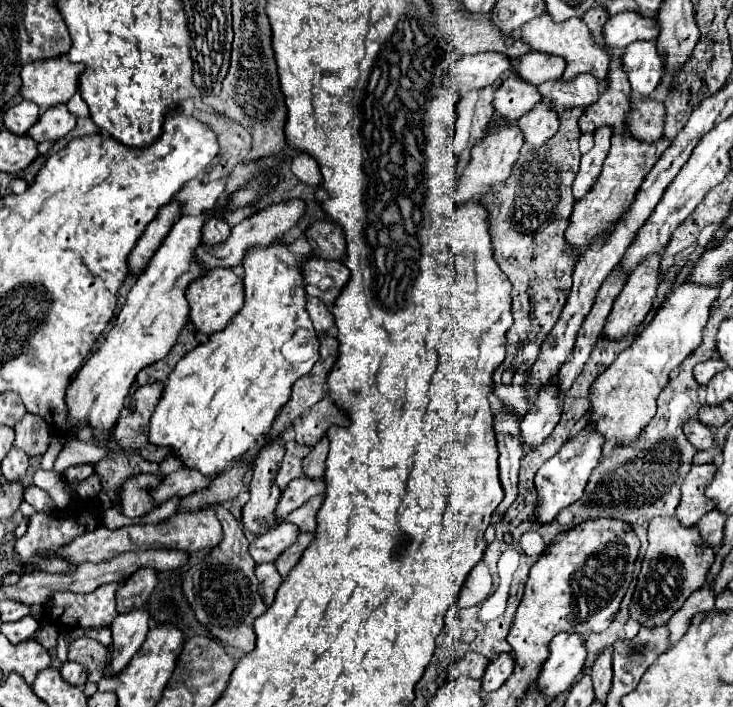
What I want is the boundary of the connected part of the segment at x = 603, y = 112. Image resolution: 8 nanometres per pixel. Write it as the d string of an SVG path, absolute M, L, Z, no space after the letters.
M621 58L611 60L611 74L607 74L607 90L601 90L599 100L585 108L579 126L581 132L593 132L599 126L613 126L615 132L625 128L625 114L629 112L631 86L627 82L627 74L623 74Z

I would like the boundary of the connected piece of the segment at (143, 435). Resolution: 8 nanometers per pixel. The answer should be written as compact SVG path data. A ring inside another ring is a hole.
M161 382L141 386L135 392L135 396L131 398L127 416L123 416L113 430L113 438L121 446L123 452L137 450L143 460L157 462L157 464L171 454L171 450L159 448L159 446L153 446L147 442L149 420L151 420L151 414L155 410L161 394L163 394Z

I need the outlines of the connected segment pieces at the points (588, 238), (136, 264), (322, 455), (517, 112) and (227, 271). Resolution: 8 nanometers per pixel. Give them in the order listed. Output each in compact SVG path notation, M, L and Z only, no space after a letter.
M629 132L613 134L611 150L603 162L603 170L601 170L595 186L575 204L575 210L571 214L571 224L565 232L567 242L573 244L575 248L585 250L589 244L593 244L597 234L611 228L615 224L615 220L629 208L643 178L647 176L651 166L655 166L655 162L661 158L661 154L665 152L665 148L669 144L671 144L671 140L667 140L667 138L661 138L661 142L639 142Z
M173 200L167 206L163 206L159 210L157 218L147 226L147 230L143 232L143 236L139 238L137 246L133 248L133 252L129 256L129 270L133 274L141 274L145 270L147 262L151 260L151 256L155 254L155 250L159 248L159 244L163 242L163 238L171 230L179 212L181 212L181 204L177 200Z
M323 436L311 448L311 452L307 454L307 458L303 458L303 476L307 476L307 478L321 478L323 476L327 450L329 450L329 440Z
M511 72L511 76L505 78L499 90L495 92L493 106L501 118L513 122L519 120L523 114L527 114L539 100L541 98L537 86L531 86L527 80Z
M213 268L205 276L193 280L185 290L185 298L189 302L189 316L197 332L209 336L217 330L223 330L243 306L243 296L243 280L231 268Z

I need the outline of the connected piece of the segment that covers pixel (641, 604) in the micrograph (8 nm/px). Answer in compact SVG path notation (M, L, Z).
M655 516L647 528L649 548L645 552L641 572L637 578L637 588L629 606L631 618L647 628L657 628L667 624L667 620L681 610L685 600L705 584L707 572L715 560L715 552L703 546L699 530L685 528L679 518Z

